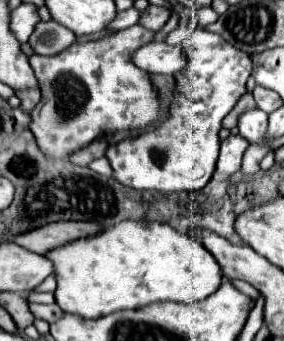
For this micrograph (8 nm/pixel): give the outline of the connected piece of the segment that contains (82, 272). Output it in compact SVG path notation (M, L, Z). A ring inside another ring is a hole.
M126 220L98 236L56 248L46 258L54 262L58 306L82 318L102 318L164 300L198 302L222 284L222 270L214 256L192 236L160 222Z

